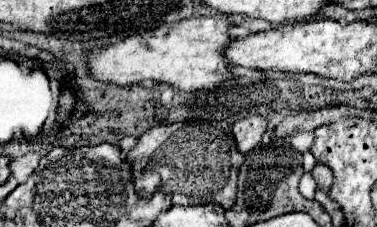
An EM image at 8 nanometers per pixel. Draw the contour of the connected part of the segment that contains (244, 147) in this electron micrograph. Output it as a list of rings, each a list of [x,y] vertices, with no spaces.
[[[251,115],[251,117],[239,119],[233,125],[237,149],[241,153],[249,153],[261,141],[261,135],[265,133],[265,129],[267,129],[267,119],[261,115]]]

